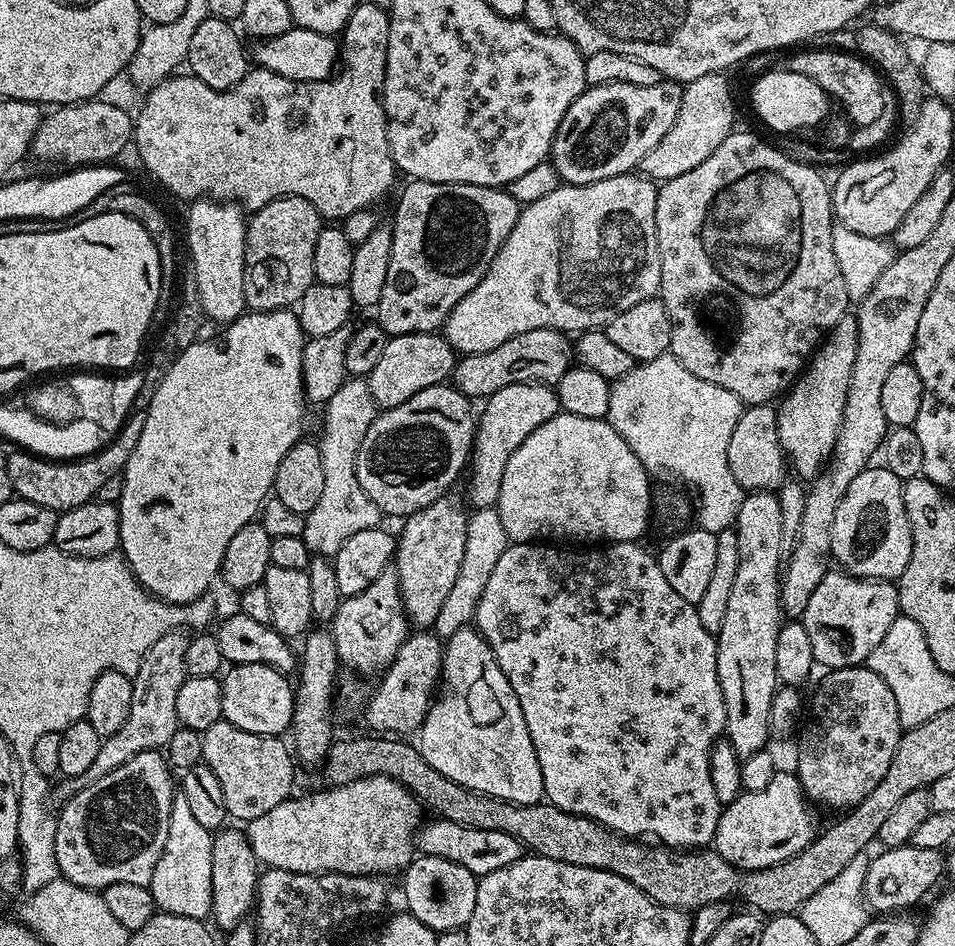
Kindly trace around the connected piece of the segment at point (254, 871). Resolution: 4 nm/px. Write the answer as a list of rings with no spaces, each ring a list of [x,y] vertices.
[[[231,826],[217,831],[212,838],[210,854],[210,882],[212,883],[211,923],[222,930],[229,930],[245,923],[244,916],[253,911],[256,902],[256,883],[260,881],[262,868],[250,846],[247,835]]]

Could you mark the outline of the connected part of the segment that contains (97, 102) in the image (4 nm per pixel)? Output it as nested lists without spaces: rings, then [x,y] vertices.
[[[93,98],[91,100],[82,100],[79,104],[61,104],[59,106],[53,107],[51,109],[52,112],[43,117],[40,121],[40,125],[38,126],[38,130],[34,134],[34,138],[32,139],[32,147],[30,149],[31,155],[34,157],[37,156],[40,160],[61,160],[62,163],[68,164],[64,166],[91,166],[91,165],[103,165],[105,162],[112,162],[116,155],[119,154],[120,151],[123,150],[124,147],[129,147],[130,137],[134,132],[134,120],[131,115],[127,116],[126,113],[123,112],[122,109],[119,108],[116,104],[111,104],[110,101],[104,100],[105,98]]]

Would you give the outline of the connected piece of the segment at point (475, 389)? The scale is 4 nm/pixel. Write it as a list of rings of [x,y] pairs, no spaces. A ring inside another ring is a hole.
[[[553,328],[526,330],[494,350],[482,354],[461,355],[452,370],[451,383],[469,398],[487,398],[506,386],[515,384],[546,384],[555,386],[574,364],[574,344],[565,333]]]

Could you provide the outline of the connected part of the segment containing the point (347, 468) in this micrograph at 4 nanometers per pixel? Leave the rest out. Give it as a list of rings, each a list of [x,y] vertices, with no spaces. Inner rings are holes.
[[[348,378],[338,394],[334,394],[334,398],[323,405],[322,412],[324,429],[318,437],[322,454],[322,494],[318,497],[318,506],[314,506],[314,510],[310,510],[304,517],[303,537],[312,553],[332,558],[338,550],[342,550],[342,542],[346,542],[350,534],[358,534],[358,530],[366,527],[366,497],[362,486],[358,486],[356,459],[358,446],[362,446],[362,438],[366,438],[366,430],[370,430],[376,420],[378,409],[372,401],[367,379]]]

